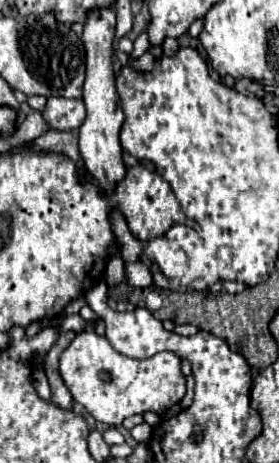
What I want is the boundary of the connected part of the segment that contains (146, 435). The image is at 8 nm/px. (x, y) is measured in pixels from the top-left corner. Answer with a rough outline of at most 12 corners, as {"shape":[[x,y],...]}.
{"shape":[[147,423],[134,427],[132,436],[139,443],[148,443],[153,427]]}

